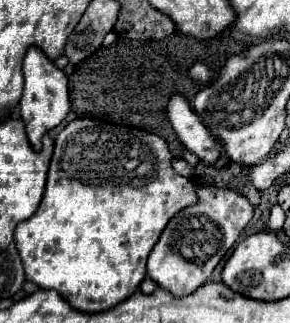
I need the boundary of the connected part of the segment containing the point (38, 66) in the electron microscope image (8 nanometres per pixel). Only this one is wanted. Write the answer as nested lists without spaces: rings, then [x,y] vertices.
[[[30,47],[24,57],[24,95],[20,99],[20,117],[26,125],[26,135],[32,149],[42,149],[42,137],[50,129],[58,127],[70,113],[68,79],[38,47]]]

